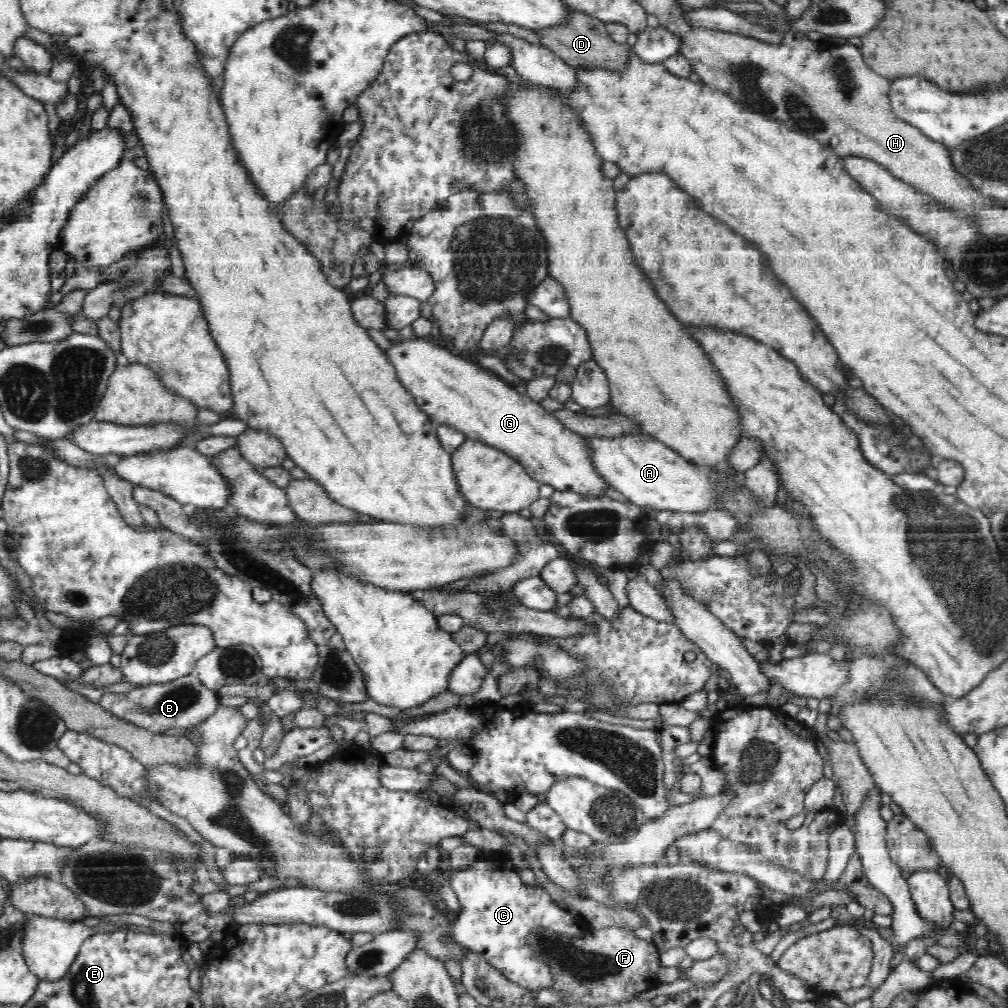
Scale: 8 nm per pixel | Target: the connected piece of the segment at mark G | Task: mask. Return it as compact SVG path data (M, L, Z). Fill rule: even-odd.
M402 338L400 344L392 344L385 355L392 362L391 366L395 368L395 374L402 386L414 397L415 403L420 406L421 412L430 418L434 428L448 425L463 432L468 439L482 441L502 449L514 457L514 460L517 460L538 483L550 484L554 490L570 490L580 495L603 497L606 488L610 487L595 471L587 454L587 447L578 433L567 429L539 402L534 402L530 397L516 391L515 386L508 386L508 382L504 384L500 376L490 374L484 367L480 368L477 362L472 364L470 360L462 358L462 354L452 354L450 350L436 346L426 338L414 340Z

